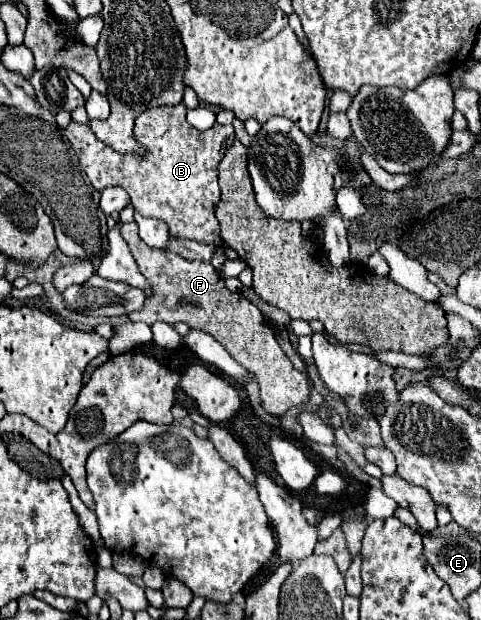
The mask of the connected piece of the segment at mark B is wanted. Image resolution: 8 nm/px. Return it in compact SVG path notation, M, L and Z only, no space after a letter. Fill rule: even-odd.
M184 104L149 108L136 118L134 124L138 132L134 138L138 138L140 146L146 148L146 156L114 152L92 134L90 126L74 120L66 130L62 130L62 134L70 140L82 170L96 190L104 190L108 186L124 188L132 198L134 210L144 216L164 220L174 238L188 238L204 244L222 242L220 224L214 216L216 204L220 202L216 166L234 140L234 128L214 124L210 130L198 132L186 122Z

